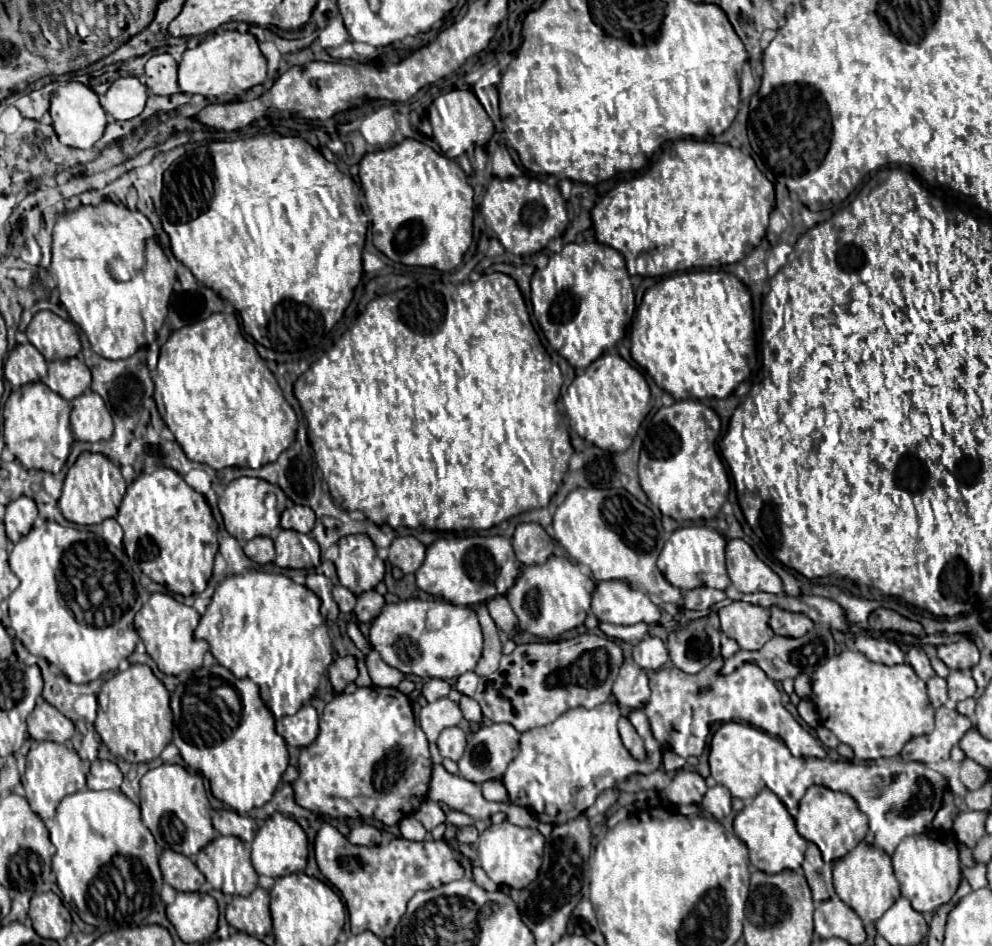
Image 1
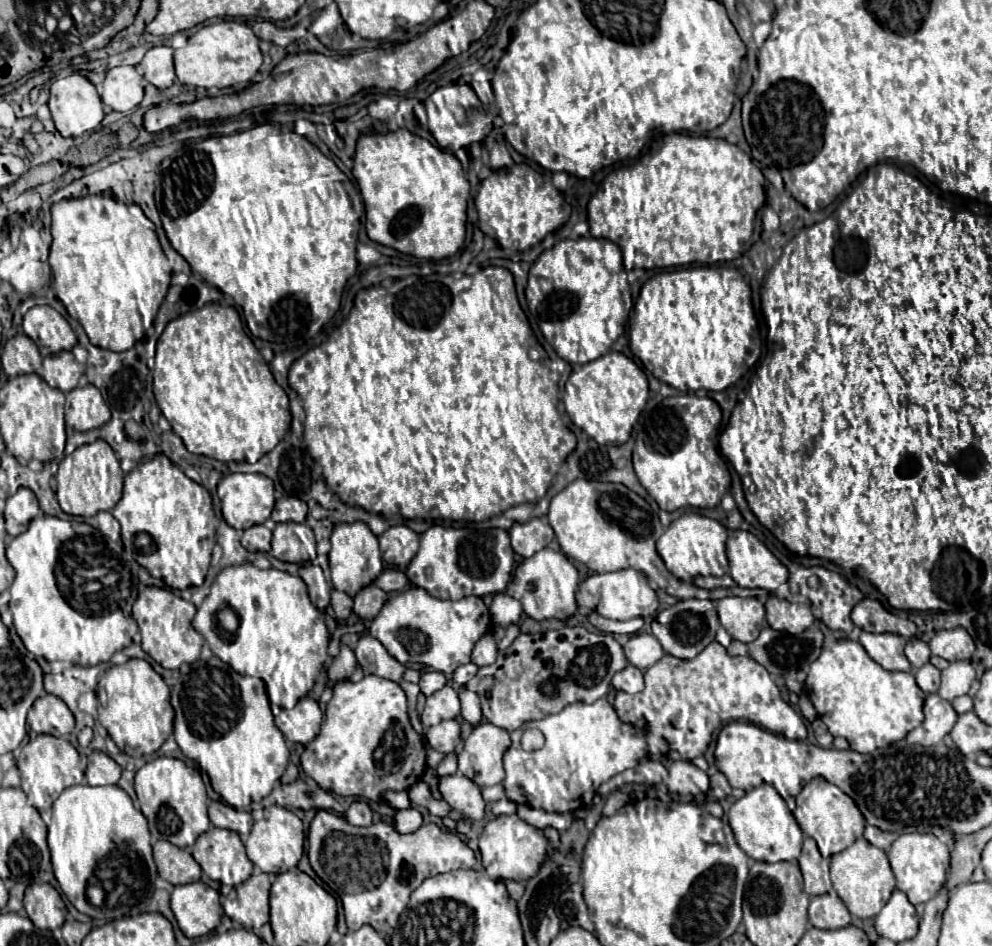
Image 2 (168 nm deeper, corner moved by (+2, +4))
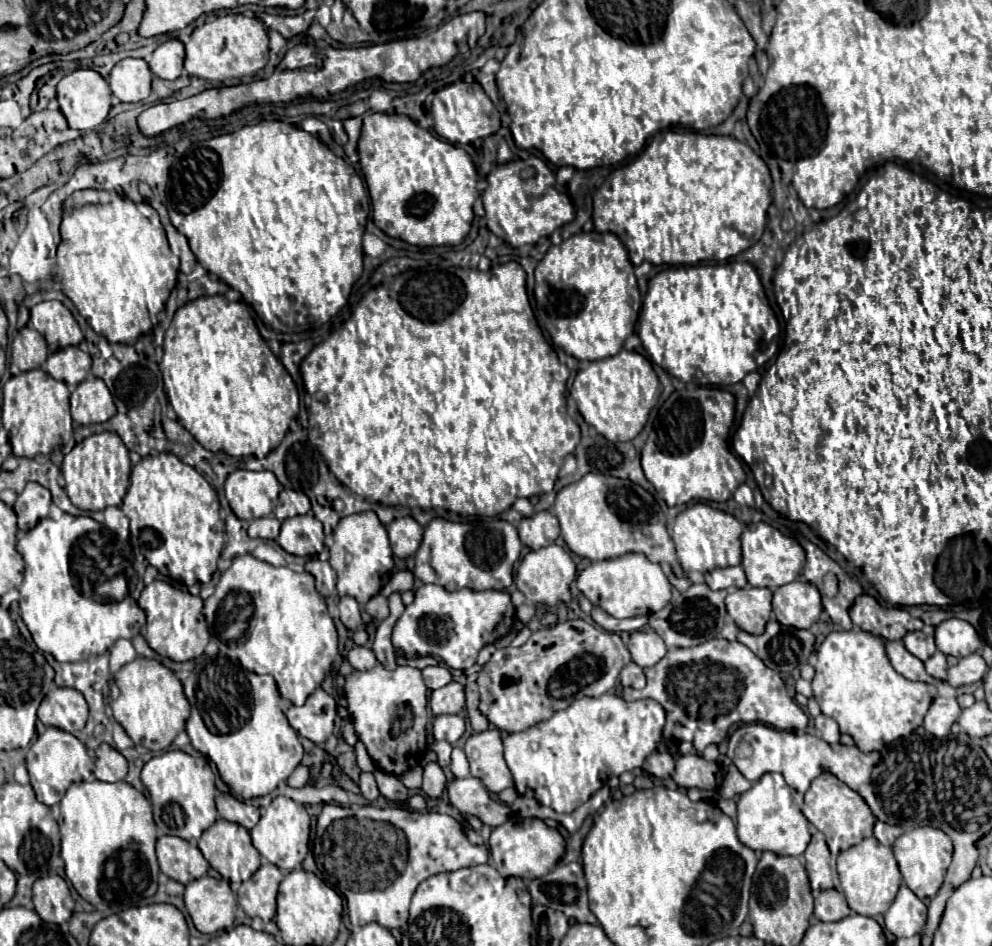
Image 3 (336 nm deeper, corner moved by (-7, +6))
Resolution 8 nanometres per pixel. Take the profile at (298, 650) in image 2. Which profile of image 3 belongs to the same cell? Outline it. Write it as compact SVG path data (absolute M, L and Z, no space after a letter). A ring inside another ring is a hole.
M252 554L234 558L232 566L216 584L214 594L204 602L204 618L212 638L220 642L218 646L226 656L240 660L250 672L274 676L280 696L296 706L302 706L322 684L332 666L332 656L338 654L336 626L324 598L314 588L314 578L308 572L298 574L286 566L270 566ZM240 596L248 600L246 608L236 604ZM240 618L248 624L244 636L240 640L226 640L226 628Z

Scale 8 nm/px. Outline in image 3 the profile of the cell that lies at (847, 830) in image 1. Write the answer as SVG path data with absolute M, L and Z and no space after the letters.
M822 772L812 782L810 790L804 794L802 814L808 818L808 822L812 822L826 836L828 848L834 856L842 850L856 846L864 838L872 836L872 828L874 828L874 822L876 822L876 818L868 810L868 804L864 802L864 798L828 772Z

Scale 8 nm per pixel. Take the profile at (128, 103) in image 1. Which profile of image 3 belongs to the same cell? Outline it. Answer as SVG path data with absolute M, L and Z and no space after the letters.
M138 58L120 60L108 76L110 90L120 102L144 102L150 96L150 82L152 72Z

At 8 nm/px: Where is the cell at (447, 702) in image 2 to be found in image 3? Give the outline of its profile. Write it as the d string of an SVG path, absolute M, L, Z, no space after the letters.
M450 682L430 696L430 708L434 716L440 714L460 714L464 710L464 686L458 682Z

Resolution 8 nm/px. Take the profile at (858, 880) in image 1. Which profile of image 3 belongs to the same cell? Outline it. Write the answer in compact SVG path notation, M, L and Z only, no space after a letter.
M874 836L864 838L860 844L840 852L838 856L838 876L840 876L840 884L848 906L862 916L878 916L884 914L890 904L896 898L896 892L902 884L902 874L898 870L896 858L892 854L890 846L880 844Z

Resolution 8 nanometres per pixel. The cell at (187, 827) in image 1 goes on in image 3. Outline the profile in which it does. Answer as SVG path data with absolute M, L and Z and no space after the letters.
M170 750L160 756L154 756L142 768L142 784L150 794L150 802L154 808L154 822L158 826L158 834L170 834L184 840L198 840L208 826L216 822L216 786L210 764L204 756L188 756L180 750Z

